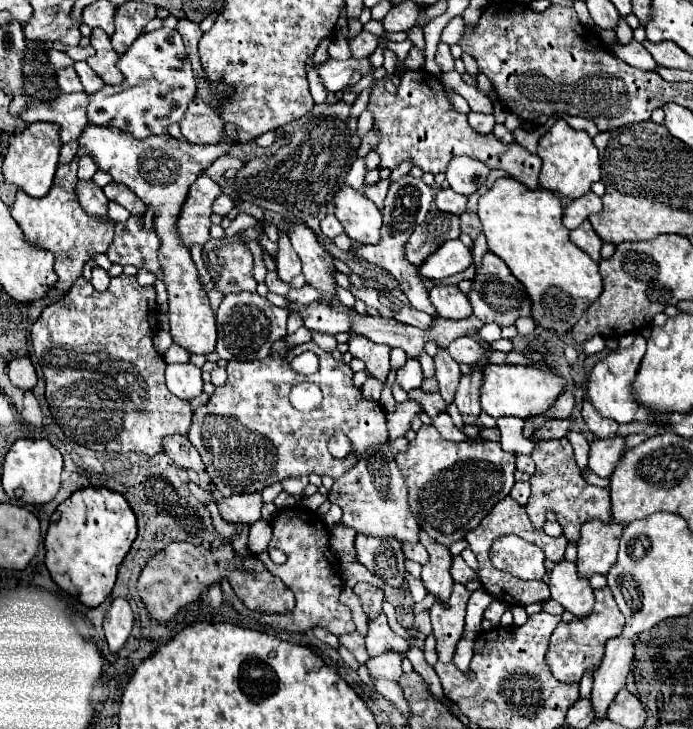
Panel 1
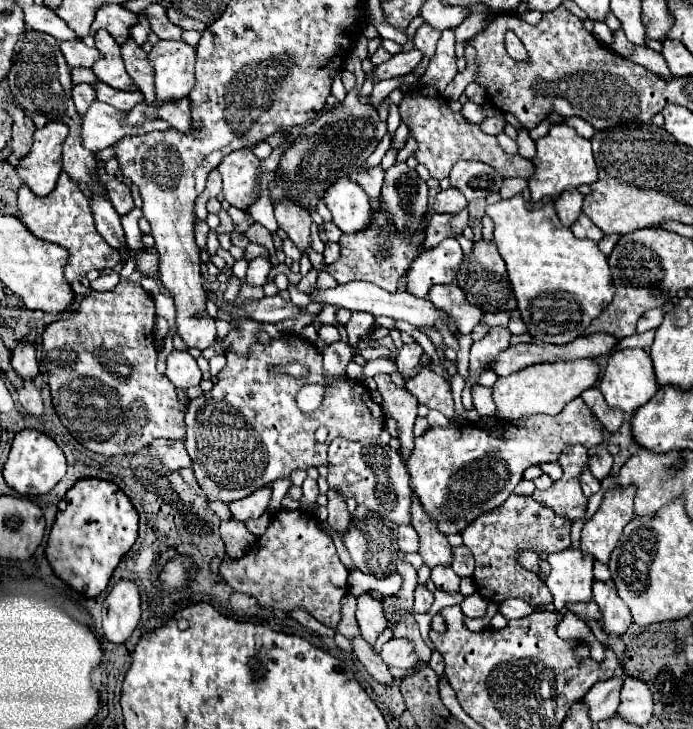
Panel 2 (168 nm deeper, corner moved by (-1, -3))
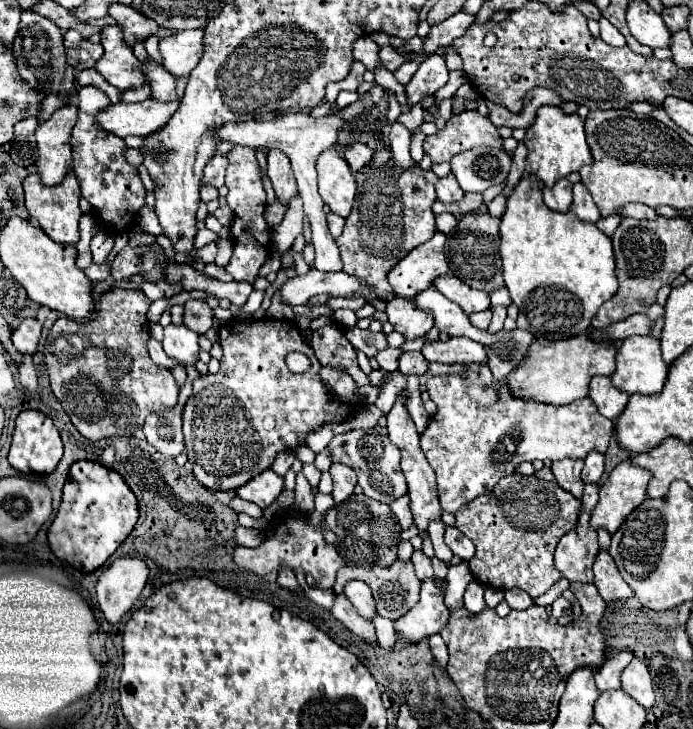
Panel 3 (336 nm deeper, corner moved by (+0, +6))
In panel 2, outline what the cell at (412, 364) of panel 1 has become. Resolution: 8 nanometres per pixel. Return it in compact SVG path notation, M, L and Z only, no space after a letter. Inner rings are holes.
M404 345L400 351L398 351L398 357L396 357L396 365L398 365L398 373L404 377L404 379L410 379L410 375L414 373L414 369L418 367L420 363L420 357L422 357L422 347L420 345Z

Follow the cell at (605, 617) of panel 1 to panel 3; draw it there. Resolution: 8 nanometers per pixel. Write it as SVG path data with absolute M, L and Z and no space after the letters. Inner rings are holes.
M599 550L592 570L595 572L593 584L597 586L597 590L599 590L601 598L605 598L605 602L633 596L633 590L621 578L621 574L619 574L619 570L617 570L617 566L615 566L615 562L607 550Z

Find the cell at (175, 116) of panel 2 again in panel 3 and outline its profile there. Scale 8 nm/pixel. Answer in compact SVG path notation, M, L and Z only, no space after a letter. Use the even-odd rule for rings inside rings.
M153 60L143 64L143 74L149 78L149 86L153 90L153 98L167 102L167 100L177 100L175 94L175 76L167 72L163 66L155 64Z

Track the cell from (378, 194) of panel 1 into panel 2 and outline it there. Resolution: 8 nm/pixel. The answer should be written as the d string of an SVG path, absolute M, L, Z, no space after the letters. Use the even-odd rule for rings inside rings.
M372 167L368 171L358 171L358 185L368 193L368 197L372 201L380 199L380 191L382 191L382 183L384 183L384 171L382 167Z

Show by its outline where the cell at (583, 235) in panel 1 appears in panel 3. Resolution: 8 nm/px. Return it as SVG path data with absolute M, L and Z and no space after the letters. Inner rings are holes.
M577 182L573 184L573 204L571 204L571 210L581 218L581 220L587 220L587 222L597 222L599 220L599 210L589 194L589 190Z

